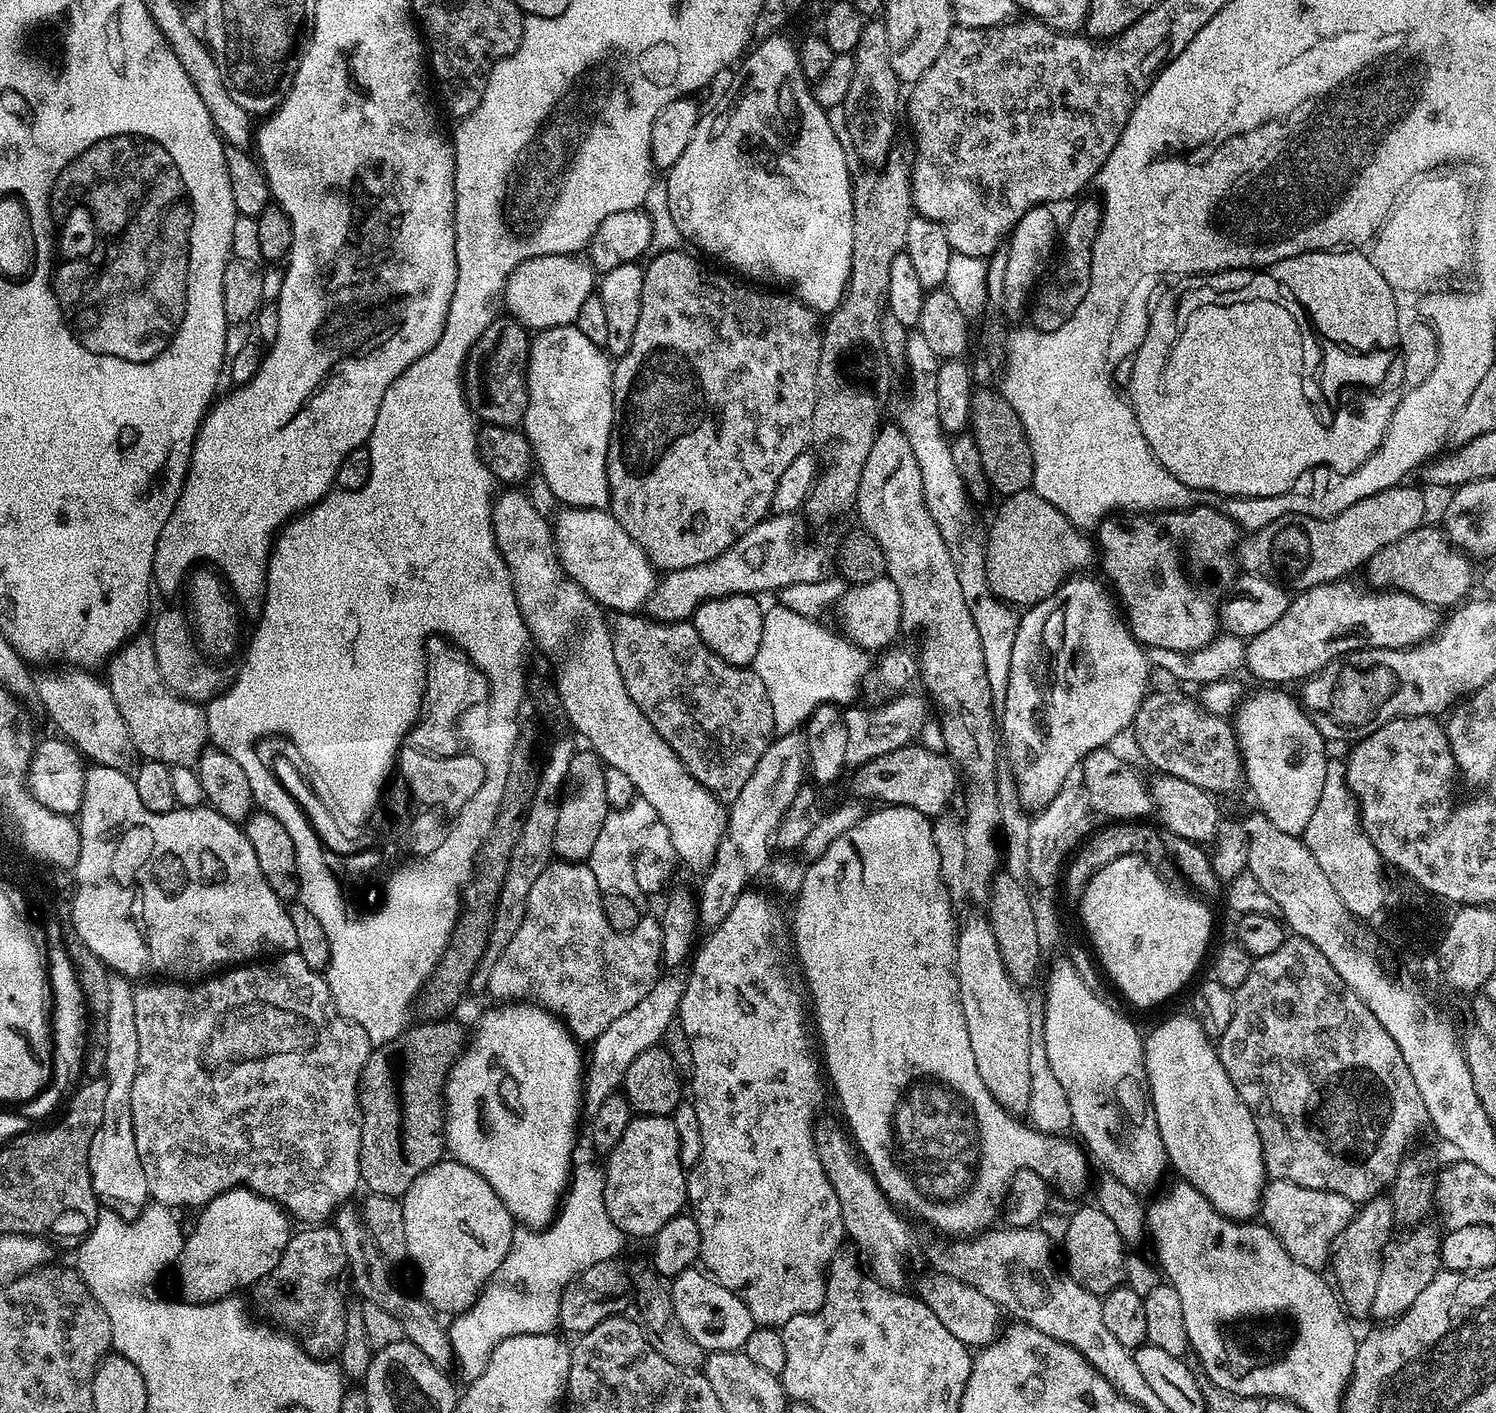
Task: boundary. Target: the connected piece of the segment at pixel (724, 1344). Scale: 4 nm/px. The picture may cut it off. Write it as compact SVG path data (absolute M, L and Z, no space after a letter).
M693 1266L676 1275L671 1281L670 1291L674 1302L674 1314L678 1318L678 1322L682 1322L686 1334L690 1334L690 1338L694 1338L694 1342L698 1342L698 1346L702 1346L705 1353L721 1352L722 1350L734 1352L743 1349L746 1338L750 1338L752 1333L754 1321L750 1310L746 1310L744 1303L730 1290L726 1290L726 1286L722 1286L712 1279L707 1271Z

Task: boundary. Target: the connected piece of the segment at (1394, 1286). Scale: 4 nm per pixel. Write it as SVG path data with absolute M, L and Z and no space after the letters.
M1425 1222L1409 1227L1404 1237L1393 1239L1384 1250L1382 1274L1378 1274L1378 1290L1374 1294L1374 1306L1371 1310L1377 1321L1391 1322L1401 1316L1410 1306L1414 1306L1414 1298L1434 1282L1437 1272L1441 1271L1440 1243L1442 1232L1439 1227L1431 1228L1431 1223Z

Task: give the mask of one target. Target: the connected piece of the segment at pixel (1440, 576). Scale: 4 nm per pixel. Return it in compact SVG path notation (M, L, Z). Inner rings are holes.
M1418 527L1372 555L1366 565L1367 583L1377 590L1405 592L1437 610L1452 610L1469 595L1473 561L1449 540L1447 532L1428 527Z

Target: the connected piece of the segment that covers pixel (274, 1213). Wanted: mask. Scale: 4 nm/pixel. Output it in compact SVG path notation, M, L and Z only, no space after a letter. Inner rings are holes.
M231 1188L218 1194L199 1209L198 1215L200 1217L197 1218L192 1233L187 1233L184 1249L174 1268L176 1280L180 1283L179 1295L189 1304L208 1304L212 1300L223 1300L225 1296L239 1293L239 1288L251 1289L257 1280L270 1274L270 1270L278 1266L282 1250L286 1250L288 1239L294 1231L293 1221L280 1205L248 1188Z

